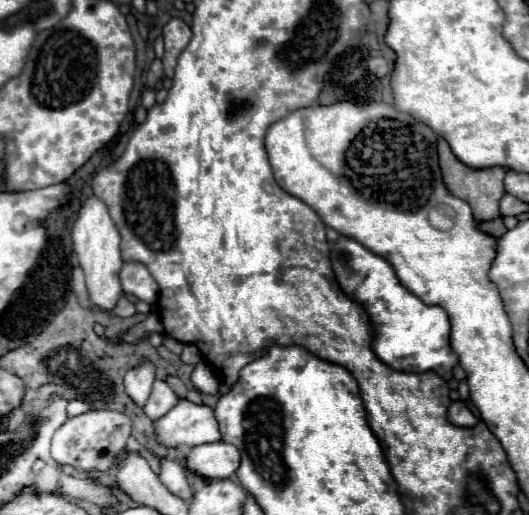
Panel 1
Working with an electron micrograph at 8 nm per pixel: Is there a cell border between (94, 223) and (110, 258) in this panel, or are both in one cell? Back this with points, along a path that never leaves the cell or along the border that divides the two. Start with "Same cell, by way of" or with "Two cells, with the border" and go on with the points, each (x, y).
Same cell, by way of (103, 254)

